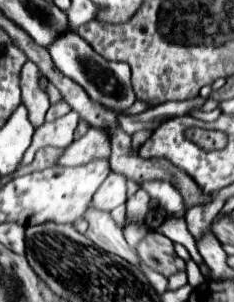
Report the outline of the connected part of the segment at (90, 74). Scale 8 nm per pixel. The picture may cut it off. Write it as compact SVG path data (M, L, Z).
M75 31L73 33L59 33L47 49L49 49L51 59L57 65L57 69L63 75L67 75L69 79L73 79L75 83L79 83L89 93L89 97L93 97L93 101L101 101L101 105L105 105L113 111L123 111L133 105L135 95L133 95L133 87L131 87L129 65L103 59Z

